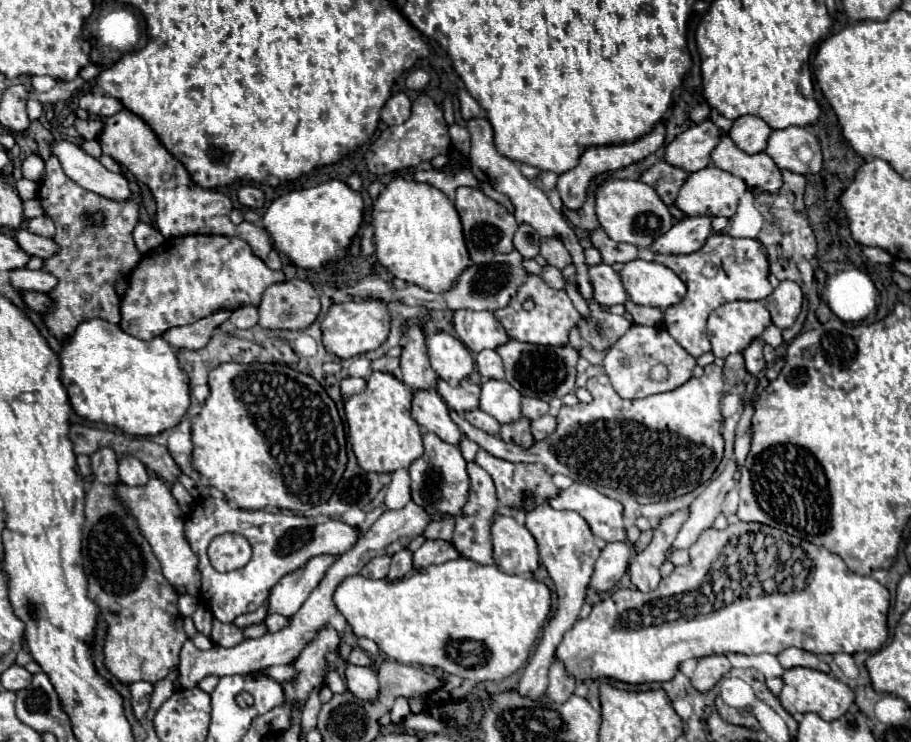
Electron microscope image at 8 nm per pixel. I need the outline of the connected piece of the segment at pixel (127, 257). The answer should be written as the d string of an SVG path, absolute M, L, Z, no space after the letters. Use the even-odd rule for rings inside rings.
M56 156L46 160L46 178L40 186L38 200L44 208L44 214L54 220L54 242L58 244L58 254L46 258L42 270L54 274L58 284L48 294L52 304L44 314L44 324L60 342L68 342L76 326L84 320L102 318L114 324L120 322L120 296L116 294L114 284L122 276L128 276L142 258L132 238L140 208L140 190L136 182L130 182L130 188L136 194L132 200L108 200L84 190L76 182L70 182ZM98 212L102 214L102 222L90 224L90 216Z

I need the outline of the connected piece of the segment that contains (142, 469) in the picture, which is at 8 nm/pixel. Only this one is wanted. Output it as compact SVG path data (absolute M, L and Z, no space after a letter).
M122 456L118 460L118 476L128 486L138 486L138 484L146 484L148 482L146 466L134 456Z

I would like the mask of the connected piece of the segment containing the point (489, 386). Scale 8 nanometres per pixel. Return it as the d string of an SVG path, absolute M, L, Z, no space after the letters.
M486 380L480 394L480 410L494 416L500 424L522 418L522 396L506 380Z

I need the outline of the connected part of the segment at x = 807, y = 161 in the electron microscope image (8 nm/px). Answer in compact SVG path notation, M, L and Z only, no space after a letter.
M790 126L774 130L766 152L782 168L796 174L816 174L822 170L822 154L816 136L807 127Z

